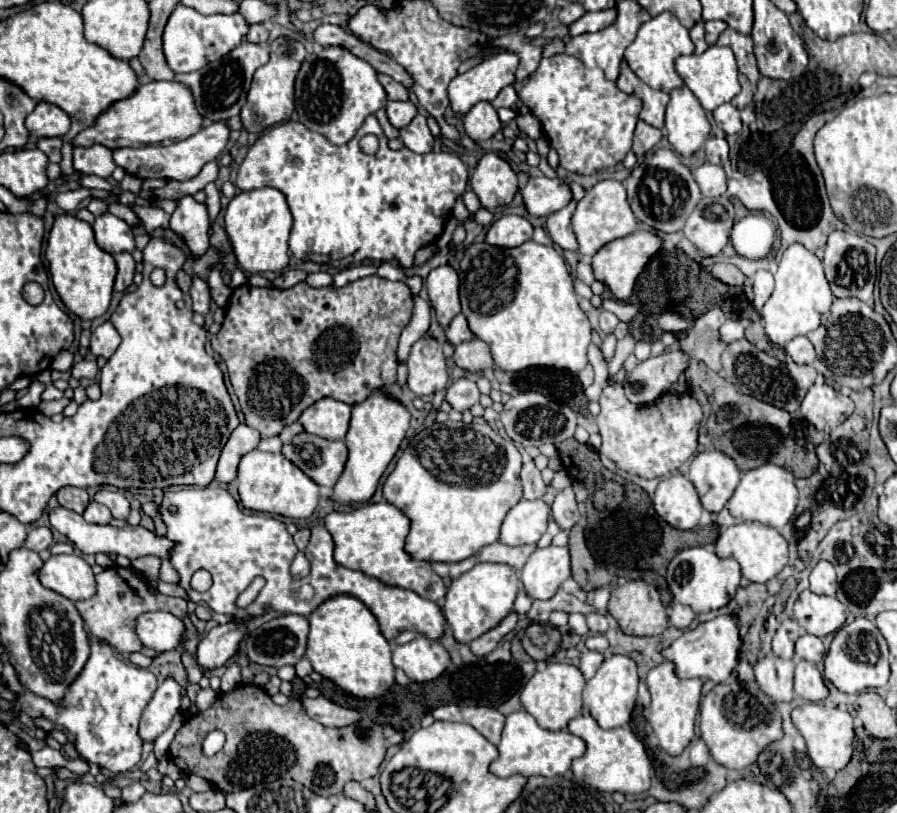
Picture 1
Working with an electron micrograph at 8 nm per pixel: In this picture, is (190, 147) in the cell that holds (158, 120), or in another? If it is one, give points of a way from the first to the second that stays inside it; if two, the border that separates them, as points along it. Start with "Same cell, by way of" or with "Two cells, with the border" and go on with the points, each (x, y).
Two cells, with the border (113, 151), (124, 147), (140, 148), (149, 144), (174, 144), (179, 140), (193, 136), (202, 127)

